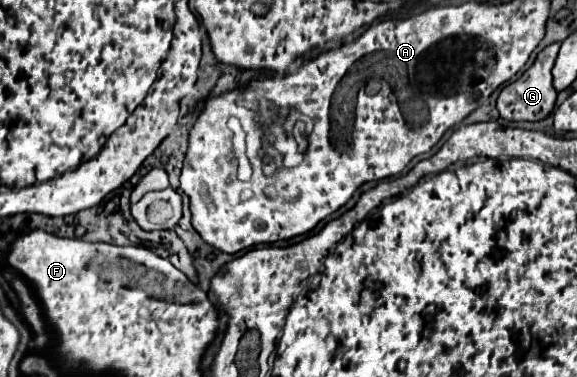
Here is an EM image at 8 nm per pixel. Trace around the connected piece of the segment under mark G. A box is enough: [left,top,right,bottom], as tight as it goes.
[497,43,561,121]

